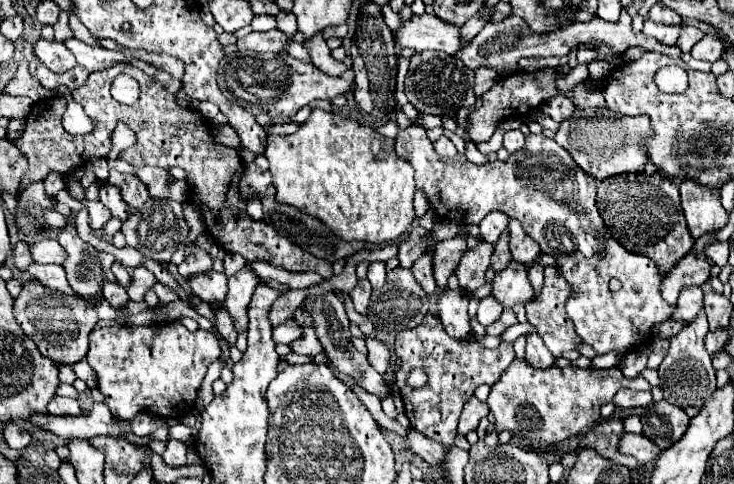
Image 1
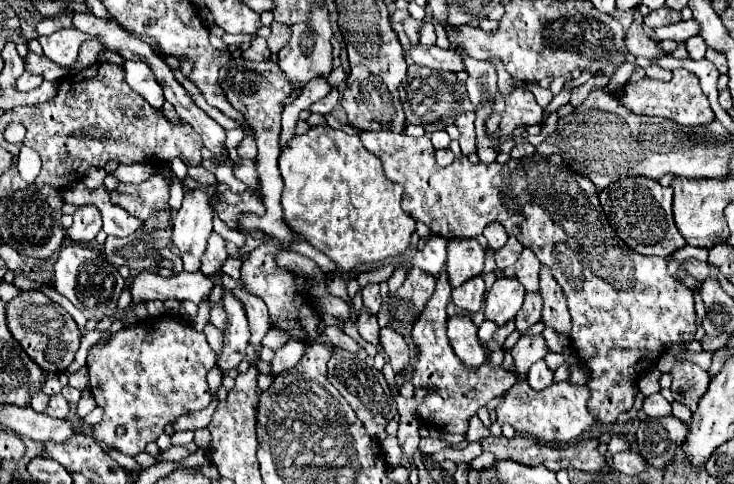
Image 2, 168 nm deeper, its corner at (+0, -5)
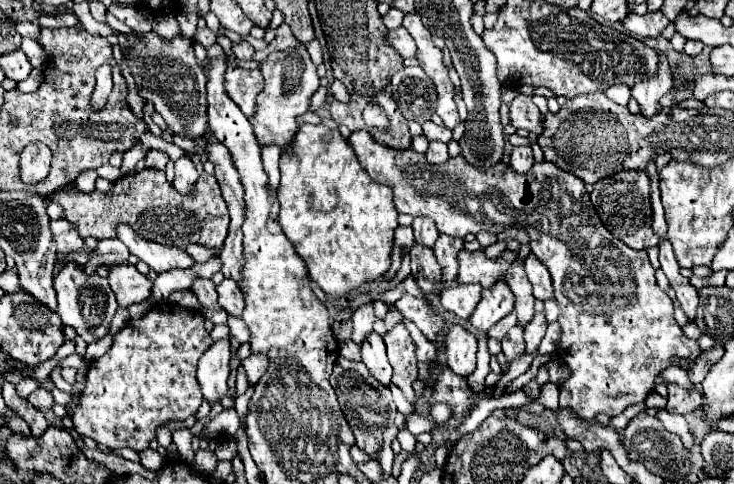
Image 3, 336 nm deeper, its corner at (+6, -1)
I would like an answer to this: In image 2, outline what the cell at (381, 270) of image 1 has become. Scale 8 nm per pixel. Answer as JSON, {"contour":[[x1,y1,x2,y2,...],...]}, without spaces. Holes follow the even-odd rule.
{"contour":[[370,282,368,286,362,288,362,296,364,296,364,306,368,310,372,310,372,314,378,314,380,310,380,304,382,304,382,298,380,298,380,288,378,284]]}

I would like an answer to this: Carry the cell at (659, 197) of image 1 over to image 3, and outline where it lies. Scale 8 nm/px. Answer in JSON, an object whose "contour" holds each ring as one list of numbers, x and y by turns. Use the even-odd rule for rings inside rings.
{"contour":[[622,170,612,176,598,180,590,192,590,202,600,216,602,224,626,246,644,250,658,244,658,236,650,228,652,208,650,208,650,178,640,170]]}

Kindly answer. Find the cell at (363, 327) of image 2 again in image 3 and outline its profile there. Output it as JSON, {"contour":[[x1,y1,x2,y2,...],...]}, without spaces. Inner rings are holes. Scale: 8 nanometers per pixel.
{"contour":[[372,332,370,338,366,338,366,346,362,346,362,362,382,386,392,384,392,366,386,358,386,346,376,332]]}

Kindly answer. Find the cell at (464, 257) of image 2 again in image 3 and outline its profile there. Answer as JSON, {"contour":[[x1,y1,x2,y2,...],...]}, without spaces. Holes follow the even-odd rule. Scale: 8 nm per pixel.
{"contour":[[508,248,498,258,488,258,484,250,476,250,476,252,462,250,462,254,458,254,458,262,460,262,458,282,492,288,498,280,504,278,506,270,512,266,516,256,518,250,508,250]]}

